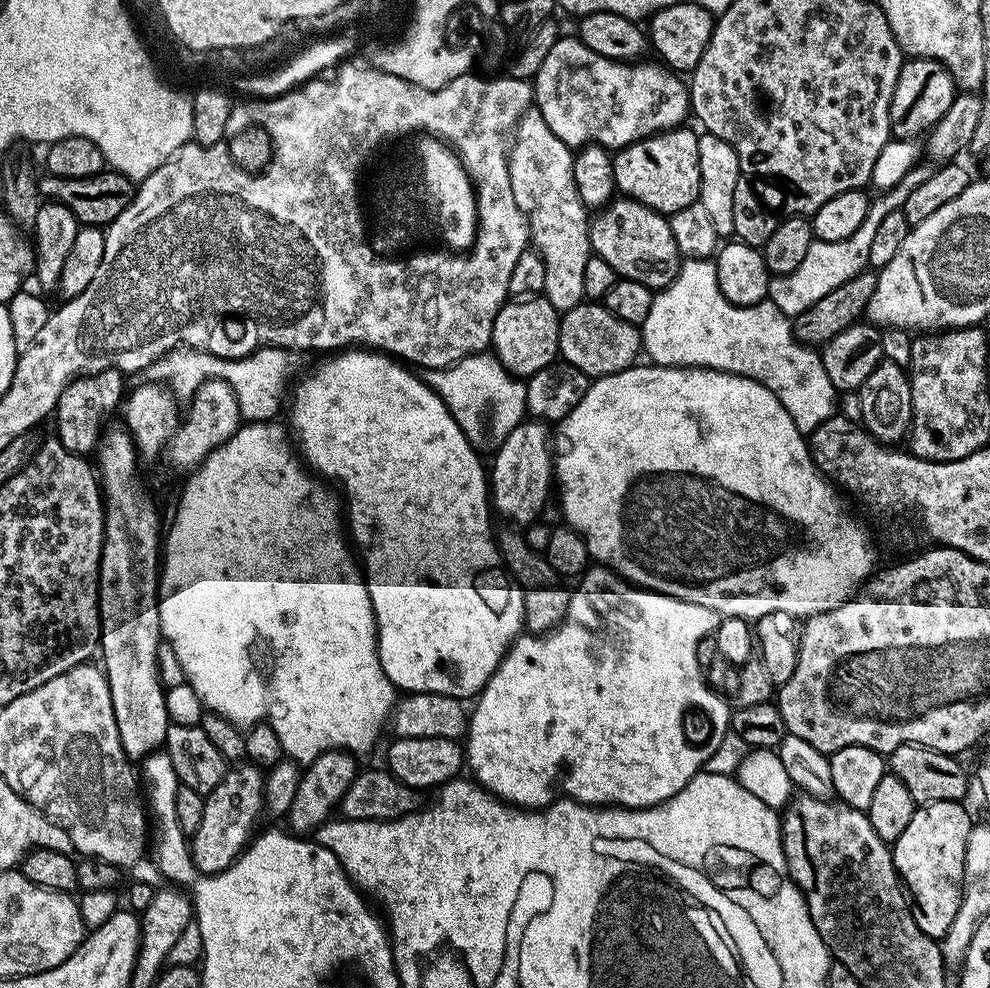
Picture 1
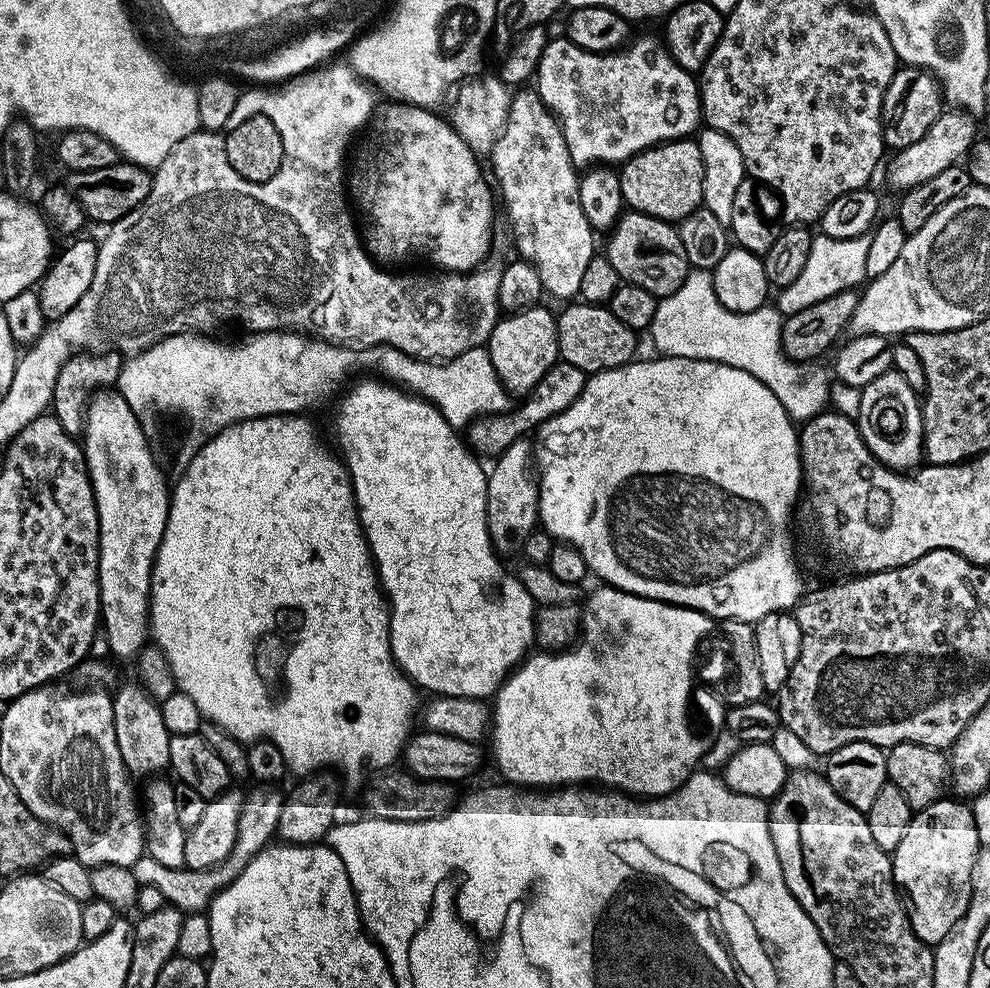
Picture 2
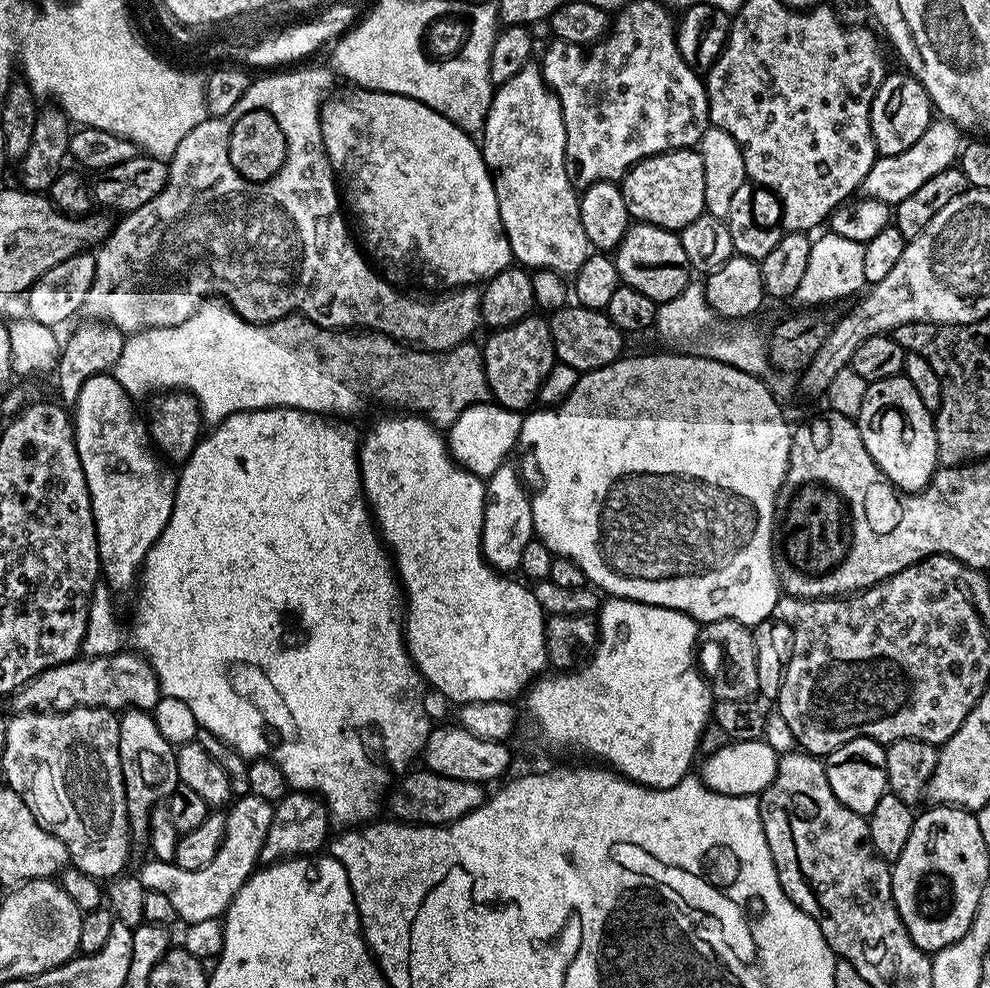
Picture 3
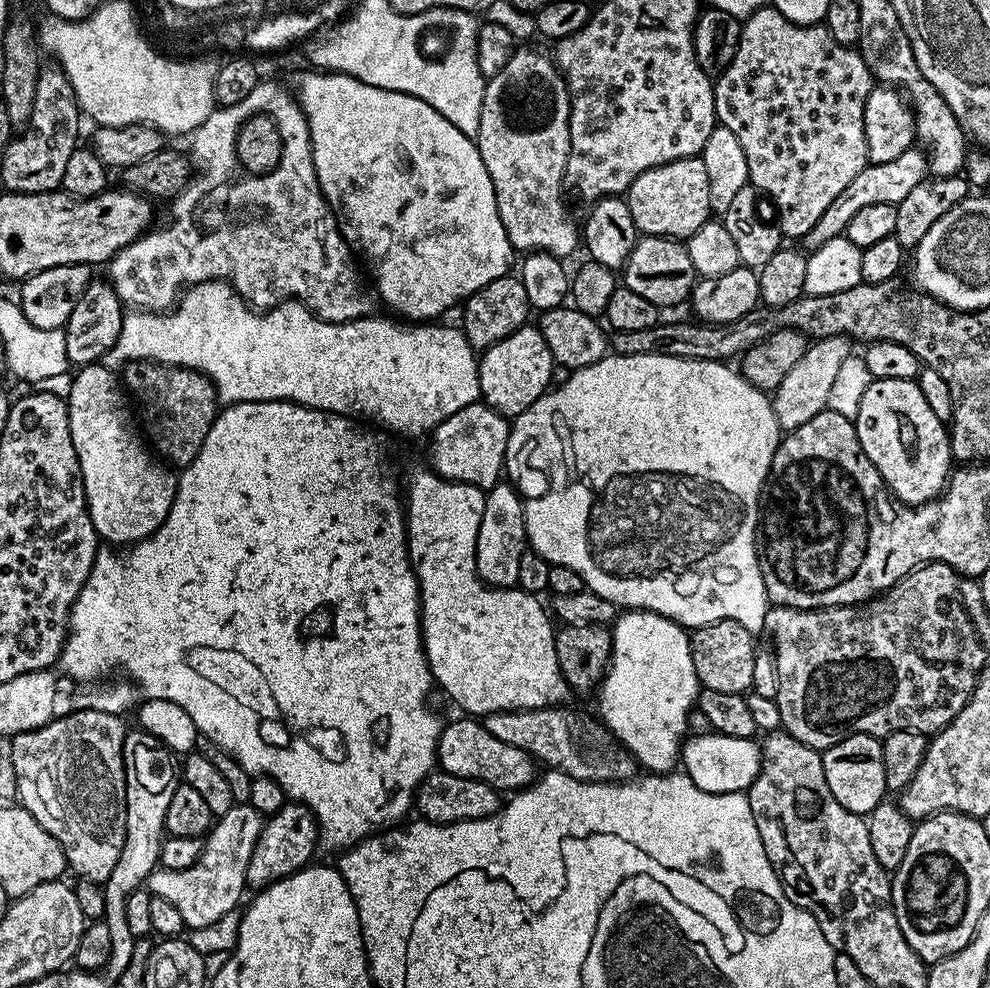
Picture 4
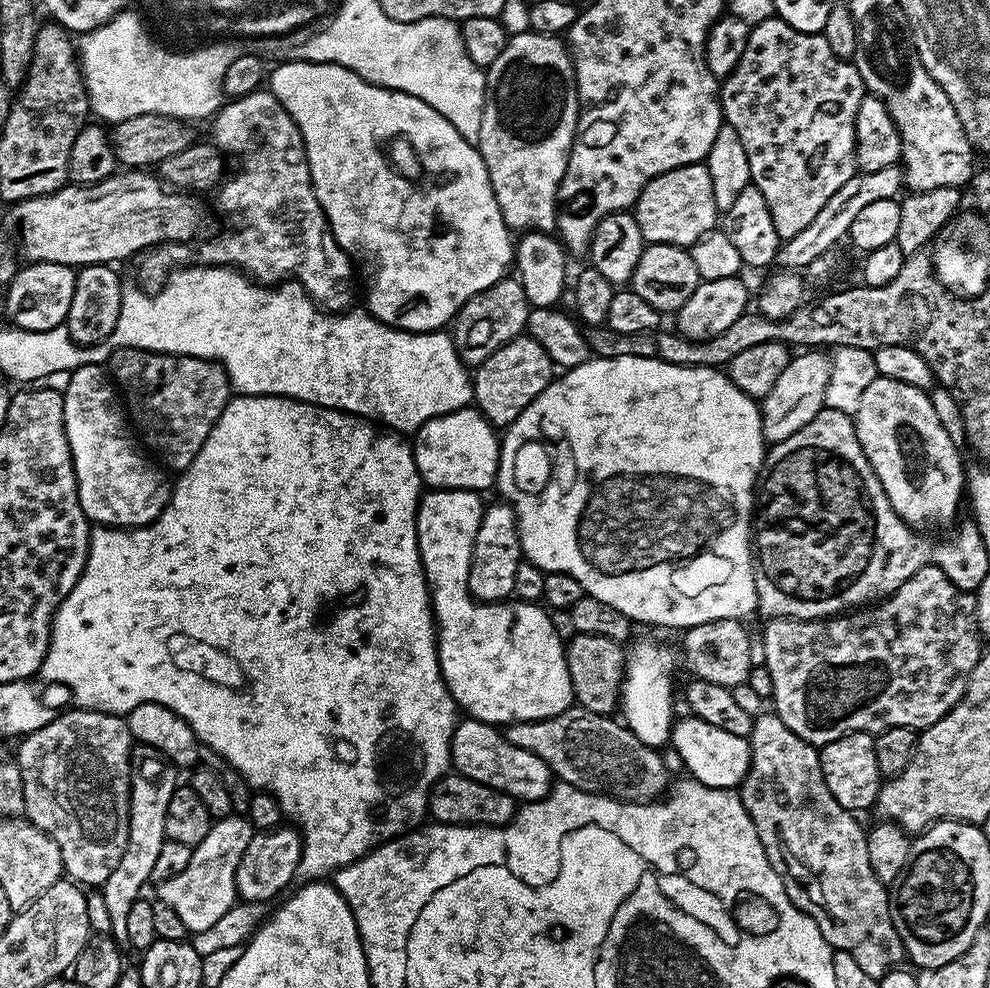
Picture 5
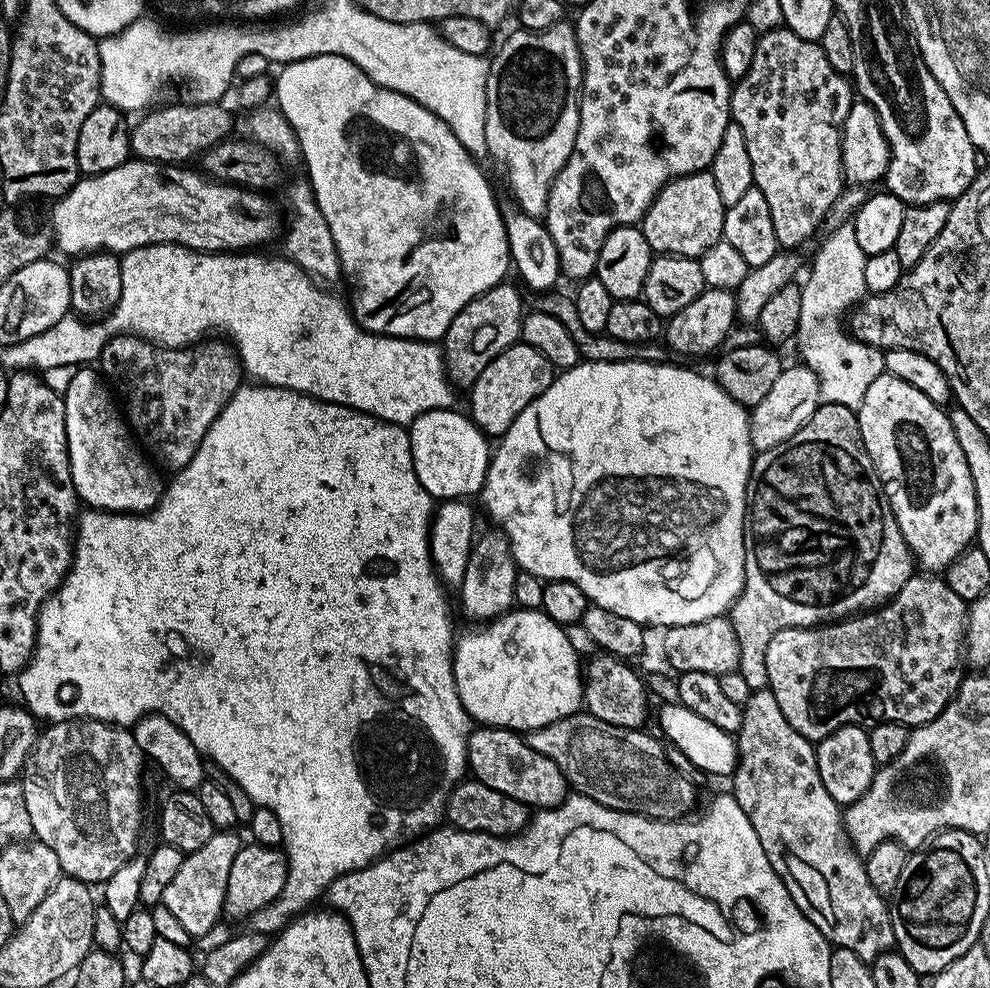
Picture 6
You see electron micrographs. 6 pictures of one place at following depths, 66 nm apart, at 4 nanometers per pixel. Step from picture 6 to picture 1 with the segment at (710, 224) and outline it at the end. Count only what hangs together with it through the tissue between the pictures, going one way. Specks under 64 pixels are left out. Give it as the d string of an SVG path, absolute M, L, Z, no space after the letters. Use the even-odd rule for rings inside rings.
M688 126L669 128L666 132L656 132L633 144L619 149L612 156L614 166L614 182L616 191L621 197L642 202L655 212L671 214L682 210L682 206L690 206L700 199L700 175L698 174L698 142L700 136L692 133Z

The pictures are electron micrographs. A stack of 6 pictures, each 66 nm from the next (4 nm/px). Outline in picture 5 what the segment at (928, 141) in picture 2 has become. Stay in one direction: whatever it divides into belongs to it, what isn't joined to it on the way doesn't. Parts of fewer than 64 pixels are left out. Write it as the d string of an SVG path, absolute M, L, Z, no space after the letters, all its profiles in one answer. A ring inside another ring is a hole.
M896 166L873 172L857 171L856 175L850 178L850 182L846 182L846 186L841 186L827 200L826 206L822 206L822 210L818 210L814 222L810 222L810 226L806 226L806 230L801 230L799 234L794 234L794 238L781 243L775 263L780 268L807 269L816 258L833 251L837 247L835 244L848 236L850 226L854 226L854 218L858 218L859 212L865 206L871 206L874 202L883 200L897 199L901 195L900 188L902 189L903 184L904 173Z

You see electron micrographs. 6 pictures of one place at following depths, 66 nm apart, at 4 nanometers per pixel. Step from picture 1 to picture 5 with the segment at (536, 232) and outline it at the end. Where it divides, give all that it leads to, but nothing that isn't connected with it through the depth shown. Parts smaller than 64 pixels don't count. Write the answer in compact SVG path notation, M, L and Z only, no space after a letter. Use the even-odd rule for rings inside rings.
M523 30L517 34L509 35L506 46L502 50L502 54L498 54L498 58L494 58L494 62L486 70L486 79L484 81L484 109L482 110L482 130L478 147L480 156L484 159L484 165L488 171L488 177L492 183L492 189L496 195L498 206L502 210L502 218L508 224L509 229L515 230L517 233L525 232L544 232L551 233L556 226L556 195L560 189L562 178L566 174L566 166L568 165L568 154L572 150L572 142L576 138L576 124L580 121L580 94L576 86L576 71L572 65L571 51L560 36L547 36L541 32L531 30Z

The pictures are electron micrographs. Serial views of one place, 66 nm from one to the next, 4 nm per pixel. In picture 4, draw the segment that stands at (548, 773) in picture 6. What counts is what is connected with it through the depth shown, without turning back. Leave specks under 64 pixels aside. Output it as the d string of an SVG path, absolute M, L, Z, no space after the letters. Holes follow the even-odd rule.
M464 719L468 720L456 720L453 724L445 723L441 727L440 741L436 747L439 771L449 772L458 778L474 778L478 782L486 782L504 794L527 788L537 779L537 765L533 757L518 750L518 746L509 746L507 742L494 738L494 734L490 734L490 730L486 730L479 719Z

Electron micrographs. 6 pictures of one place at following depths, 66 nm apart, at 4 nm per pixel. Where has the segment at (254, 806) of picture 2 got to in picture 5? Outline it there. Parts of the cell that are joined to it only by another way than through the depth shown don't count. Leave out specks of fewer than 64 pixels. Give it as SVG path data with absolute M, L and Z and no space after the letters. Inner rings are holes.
M233 814L223 816L210 826L210 834L202 838L196 847L192 849L192 857L182 874L174 874L166 882L158 886L158 898L171 906L182 923L187 926L189 933L198 930L207 930L237 903L236 875L238 874L238 862L242 862L242 853L246 846L250 846L250 838L254 829L247 815Z

